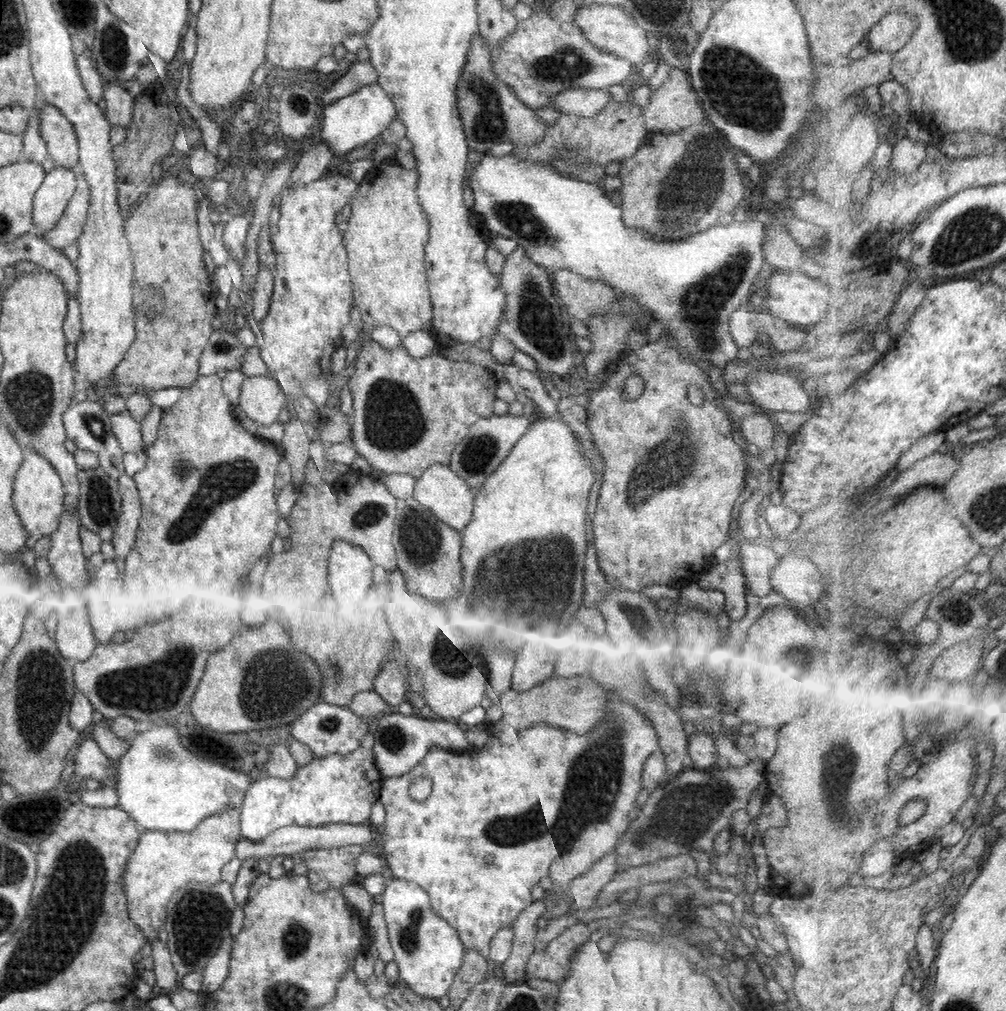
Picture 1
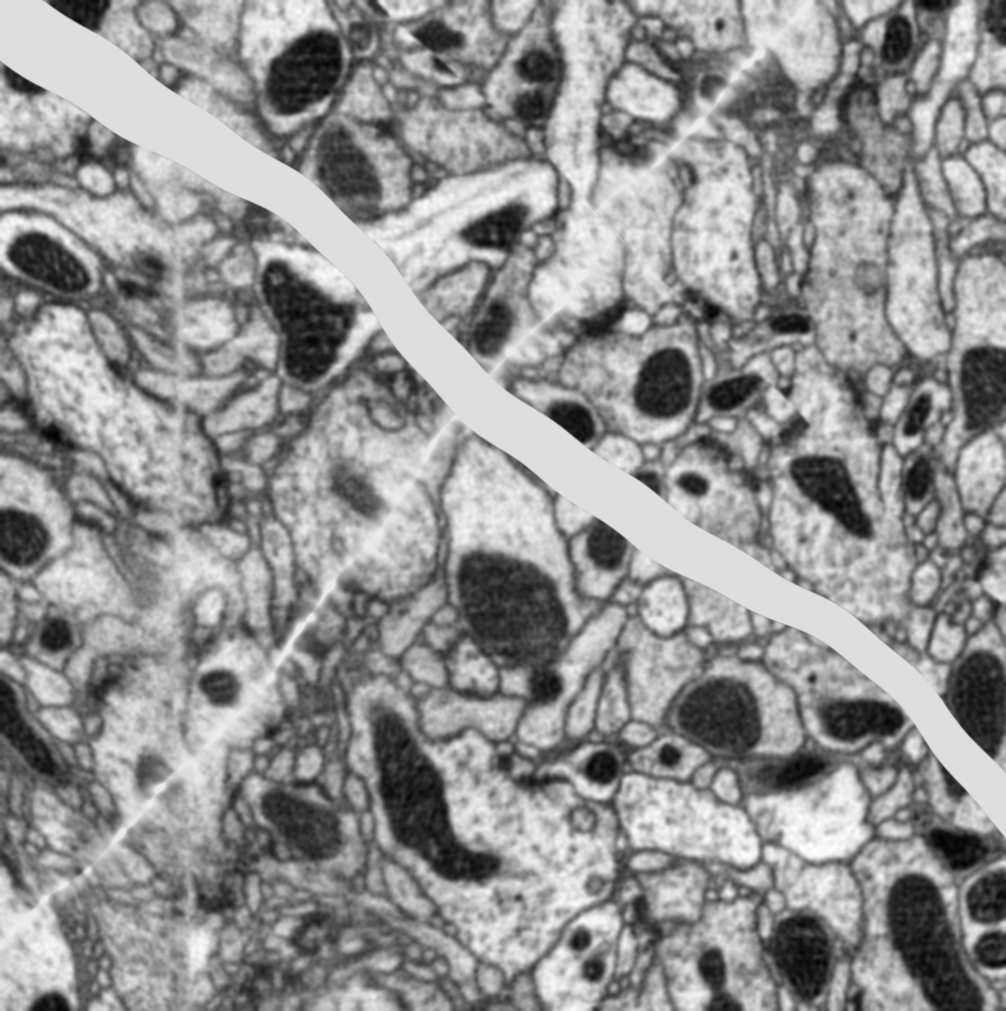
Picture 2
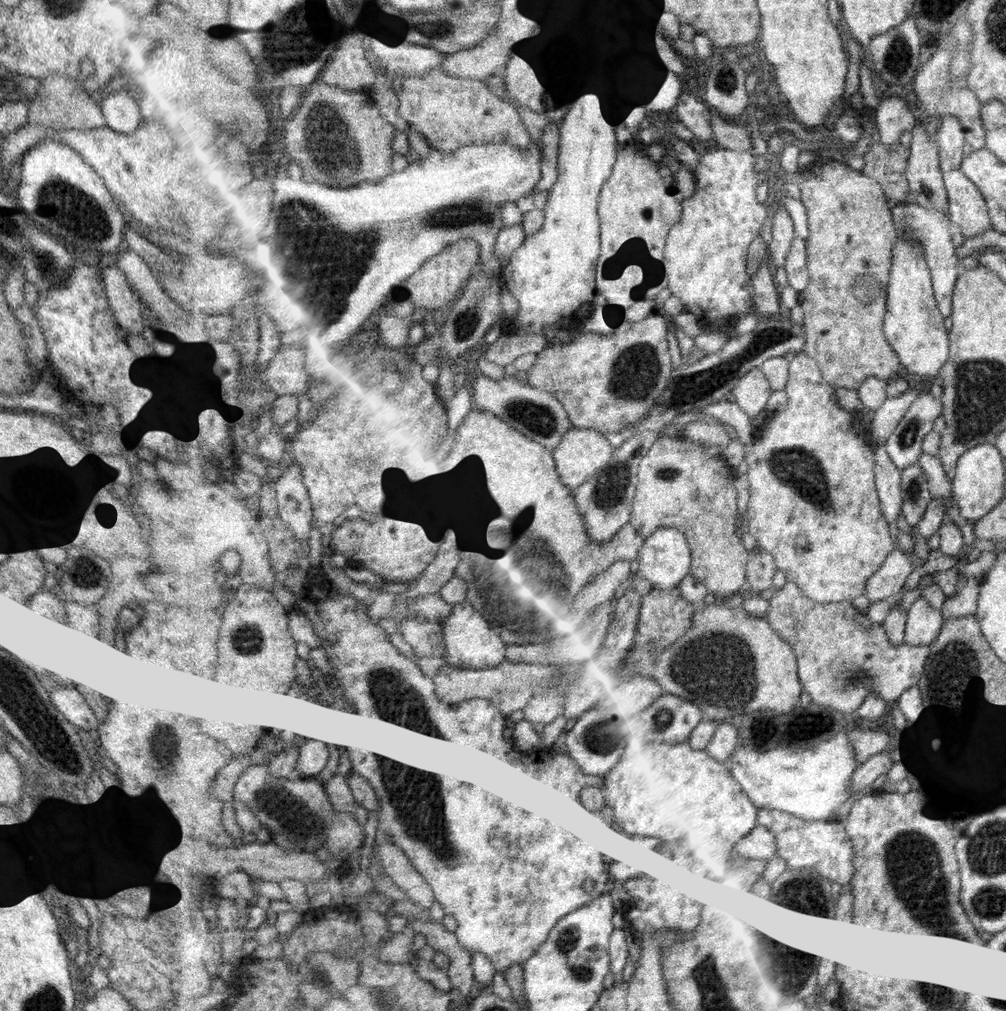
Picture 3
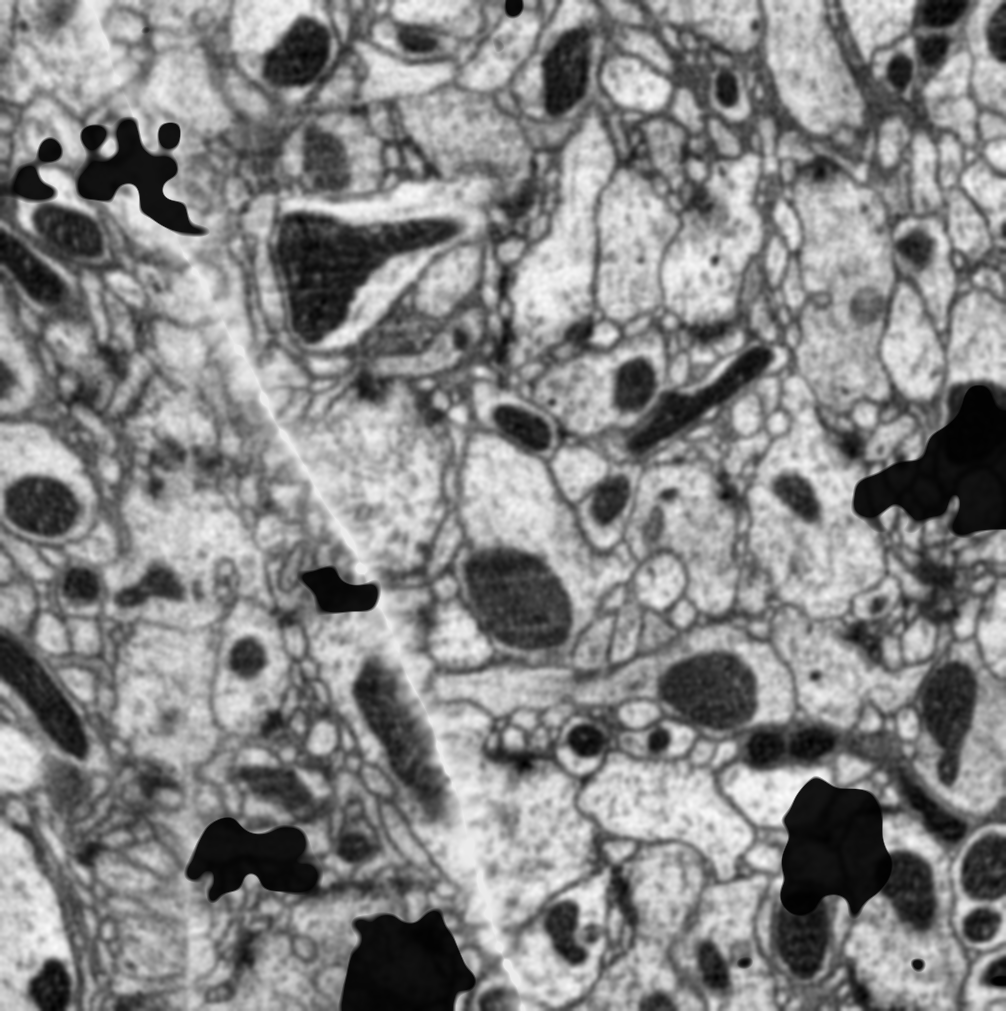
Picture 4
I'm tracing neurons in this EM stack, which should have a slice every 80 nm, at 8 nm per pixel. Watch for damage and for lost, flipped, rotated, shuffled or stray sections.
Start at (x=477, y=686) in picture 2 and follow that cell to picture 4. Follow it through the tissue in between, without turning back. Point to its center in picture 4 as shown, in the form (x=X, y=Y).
(x=456, y=639)

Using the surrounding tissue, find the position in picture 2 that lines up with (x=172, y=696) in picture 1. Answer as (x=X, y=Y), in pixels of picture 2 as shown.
(x=826, y=726)

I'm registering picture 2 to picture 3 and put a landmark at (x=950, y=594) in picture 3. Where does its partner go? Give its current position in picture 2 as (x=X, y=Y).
(x=977, y=608)

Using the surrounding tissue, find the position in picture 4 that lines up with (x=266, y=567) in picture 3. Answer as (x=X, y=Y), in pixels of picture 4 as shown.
(x=261, y=577)

